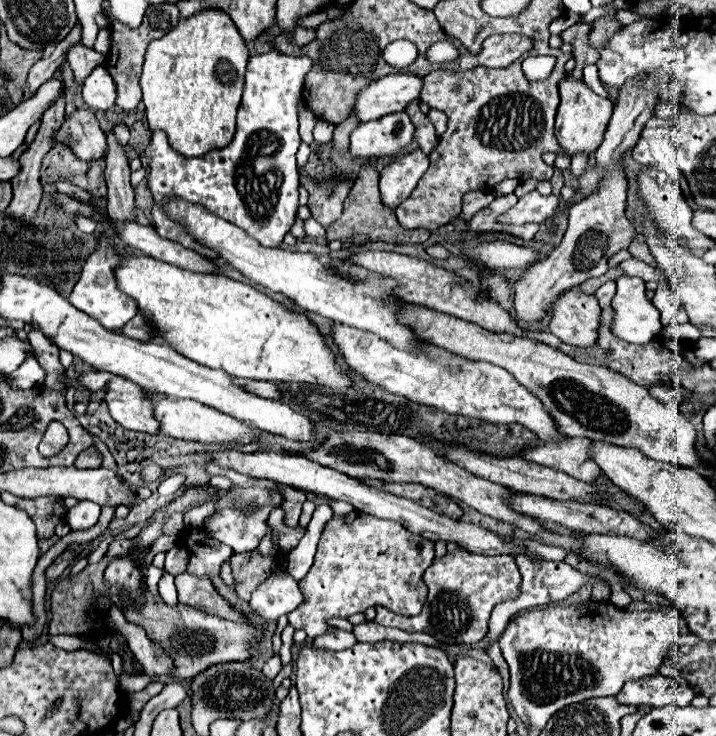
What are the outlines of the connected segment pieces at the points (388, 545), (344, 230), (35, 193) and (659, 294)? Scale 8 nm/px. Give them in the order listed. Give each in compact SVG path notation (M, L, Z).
M359 511L333 517L323 529L309 575L299 583L305 603L289 613L289 623L295 629L307 631L309 639L315 639L335 629L329 625L329 619L347 619L375 605L383 605L397 615L417 615L427 599L427 587L421 575L433 559L433 541L413 535L401 523Z
M363 167L359 171L359 177L355 179L355 183L343 203L343 215L327 227L327 241L341 239L343 247L349 247L351 245L349 237L353 233L365 233L371 241L389 241L389 243L423 243L429 238L430 232L425 229L408 230L399 225L395 211L387 209L381 203L377 181L379 181L379 173L375 169Z
M61 99L55 107L49 107L49 111L43 113L43 123L41 123L41 127L39 127L39 133L37 133L35 141L31 143L31 147L21 155L21 161L19 161L19 163L21 163L21 169L19 169L19 173L11 179L11 183L13 183L13 201L11 201L11 207L7 207L7 213L9 213L9 215L15 215L15 217L19 217L19 219L23 219L23 221L27 221L27 223L31 223L31 219L33 219L37 207L39 207L41 193L43 193L43 189L41 189L41 185L39 185L41 159L57 145L55 133L59 131L61 123L63 123L63 113L65 113L65 99Z
M659 287L655 291L653 297L653 305L659 309L661 313L661 323L663 327L669 327L677 315L677 311L683 307L681 301L677 299L677 295L673 295L673 291L669 291L669 287Z

